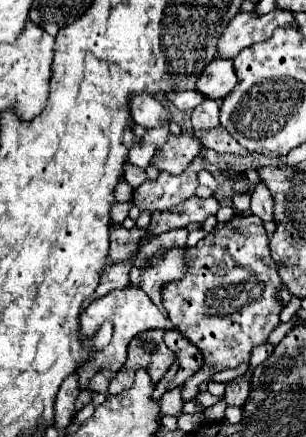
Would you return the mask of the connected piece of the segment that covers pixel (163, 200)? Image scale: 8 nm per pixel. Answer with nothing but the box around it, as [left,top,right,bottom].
[132,157,204,211]

